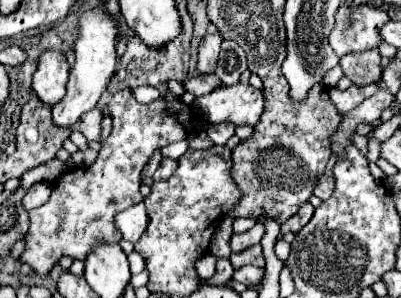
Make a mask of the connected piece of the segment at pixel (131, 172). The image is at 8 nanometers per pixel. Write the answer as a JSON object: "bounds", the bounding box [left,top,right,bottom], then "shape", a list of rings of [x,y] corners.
{"bounds":[22,90,210,278],"shape":[[[122,90],[118,94],[112,96],[110,104],[108,104],[108,112],[112,118],[112,132],[106,138],[106,142],[102,142],[102,150],[96,158],[96,162],[92,166],[80,166],[74,168],[70,172],[64,172],[52,188],[50,200],[46,204],[42,204],[36,210],[30,210],[30,230],[26,234],[26,252],[22,254],[22,260],[26,264],[30,264],[34,268],[36,276],[46,278],[50,274],[50,270],[60,262],[62,256],[70,256],[76,260],[86,260],[86,256],[100,244],[116,244],[120,240],[120,232],[114,228],[114,216],[138,202],[142,202],[142,194],[140,194],[140,172],[142,166],[154,156],[156,150],[162,150],[164,146],[178,142],[178,140],[186,140],[190,132],[194,130],[202,130],[206,132],[210,124],[198,120],[198,116],[194,114],[194,110],[180,100],[180,96],[176,96],[172,90],[164,90],[164,94],[154,100],[152,104],[138,104],[132,96],[130,90]]]}

